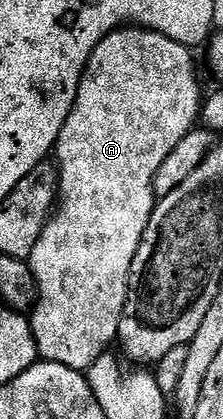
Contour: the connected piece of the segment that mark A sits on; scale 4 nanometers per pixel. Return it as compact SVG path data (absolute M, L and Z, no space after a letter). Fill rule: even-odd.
M128 25L118 31L110 32L104 40L92 50L91 57L84 70L82 81L78 85L78 93L70 113L60 130L60 136L56 138L54 148L54 162L58 168L60 177L60 190L56 210L52 212L46 229L42 229L42 237L38 237L38 245L32 250L32 272L36 278L36 306L30 312L30 322L36 350L41 360L66 365L75 371L87 372L89 367L98 361L100 355L109 350L108 347L117 342L116 334L122 317L122 309L126 305L128 296L128 282L130 281L130 269L134 265L134 257L138 253L138 245L146 233L146 225L150 221L153 209L156 208L158 196L152 190L152 182L158 173L158 165L170 157L170 149L186 137L197 126L200 118L200 104L202 102L202 90L196 80L196 67L192 64L193 52L183 47L178 41L170 41L170 37L160 35L156 31L146 31L139 25Z

